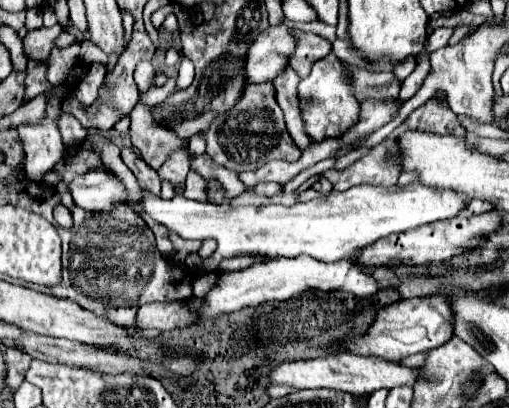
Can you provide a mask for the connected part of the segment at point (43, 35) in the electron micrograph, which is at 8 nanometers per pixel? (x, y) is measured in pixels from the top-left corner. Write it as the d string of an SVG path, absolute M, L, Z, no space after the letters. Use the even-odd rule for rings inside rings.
M55 24L53 28L37 28L37 30L29 30L27 36L23 38L23 46L25 46L25 54L27 58L33 60L45 60L51 50L55 48L55 38L63 32L63 28L59 24Z

